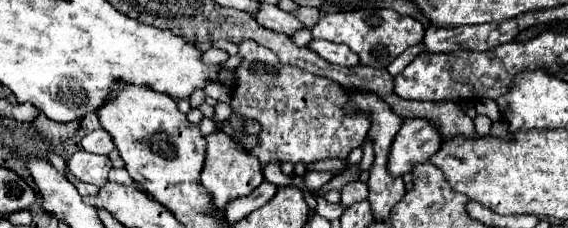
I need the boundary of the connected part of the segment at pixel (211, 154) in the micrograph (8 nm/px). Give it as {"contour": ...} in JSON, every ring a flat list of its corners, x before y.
{"contour":[[210,133,206,137,206,161,204,161,200,179,202,179,204,189,212,197,212,205,218,209,224,209,228,201,242,195,250,195,264,181,264,175,262,175,262,167,258,159,254,155,246,155,232,141,232,137,228,137,226,133]]}

